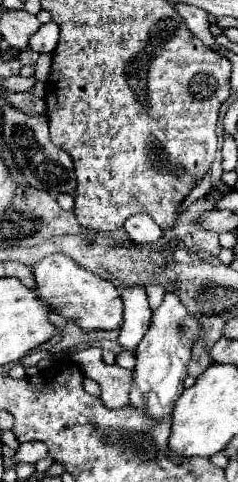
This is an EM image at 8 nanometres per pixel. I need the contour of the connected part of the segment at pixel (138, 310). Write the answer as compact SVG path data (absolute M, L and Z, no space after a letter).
M142 285L126 287L122 289L122 301L124 301L124 323L118 343L126 349L136 349L146 329L150 327L150 317L152 317L146 299L146 289Z

